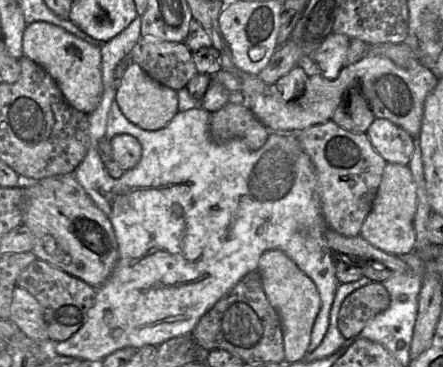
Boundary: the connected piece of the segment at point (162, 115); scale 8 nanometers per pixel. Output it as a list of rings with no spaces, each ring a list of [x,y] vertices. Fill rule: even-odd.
[[[129,63],[115,99],[125,117],[145,130],[165,127],[178,112],[178,91],[151,78],[137,63]]]

